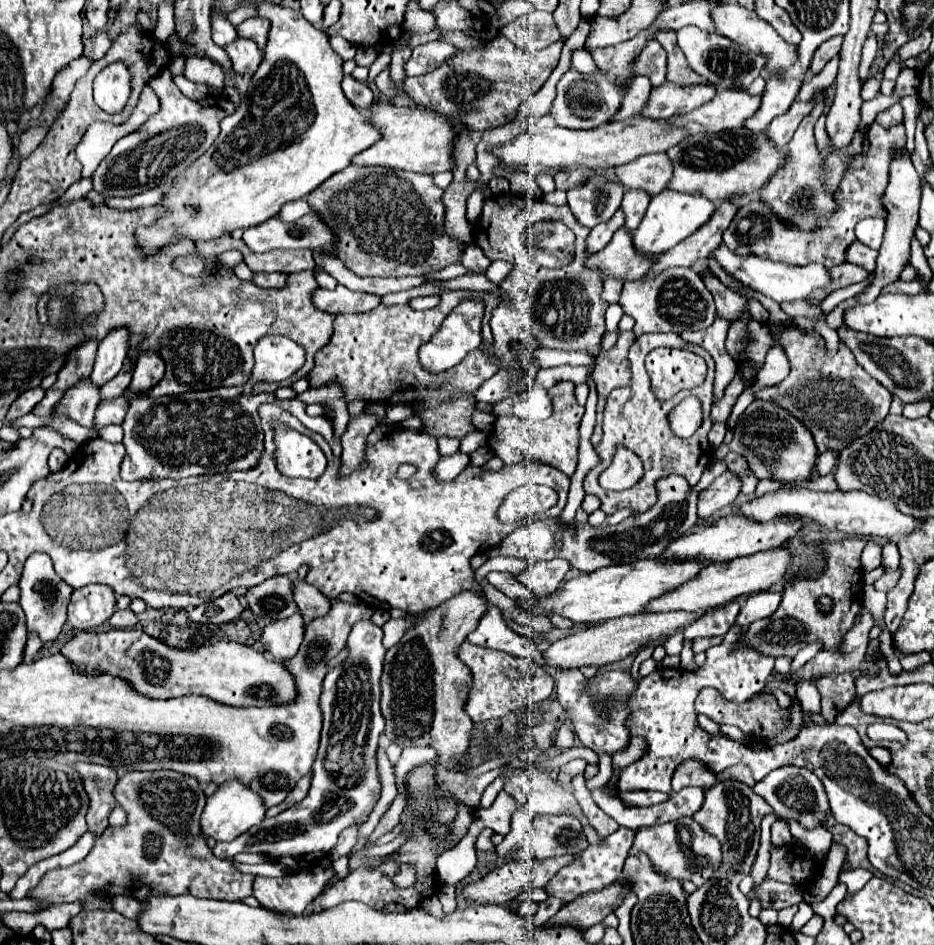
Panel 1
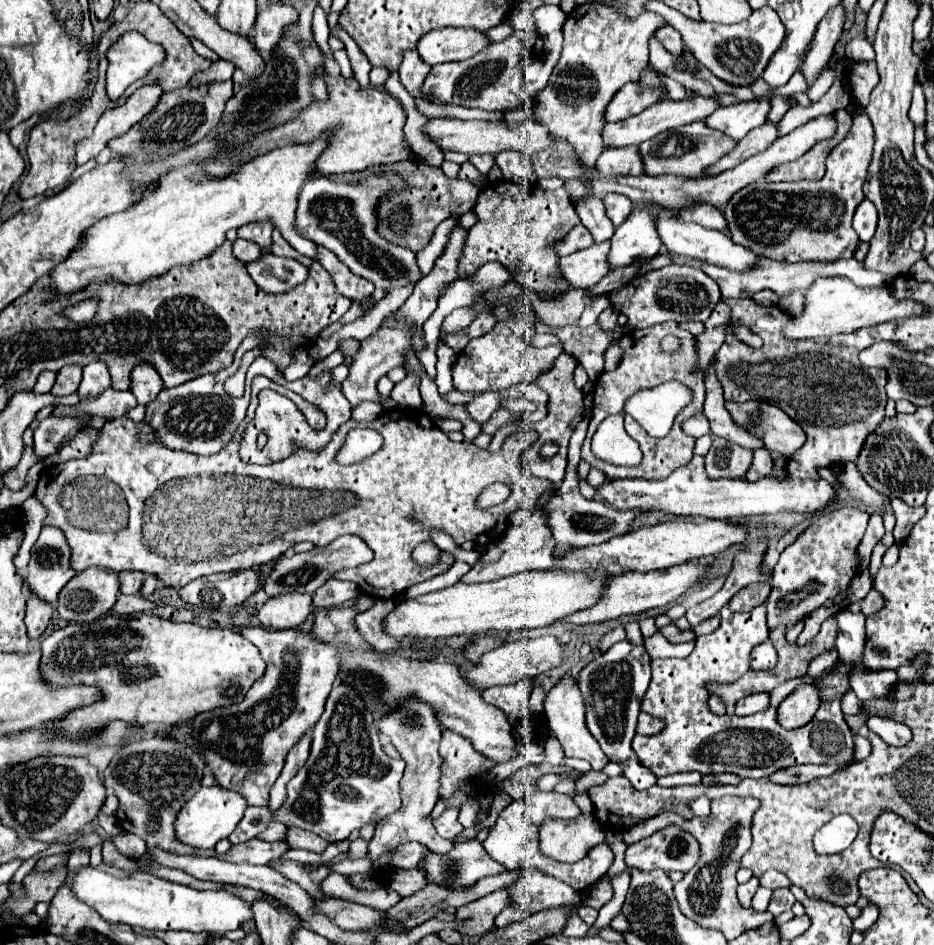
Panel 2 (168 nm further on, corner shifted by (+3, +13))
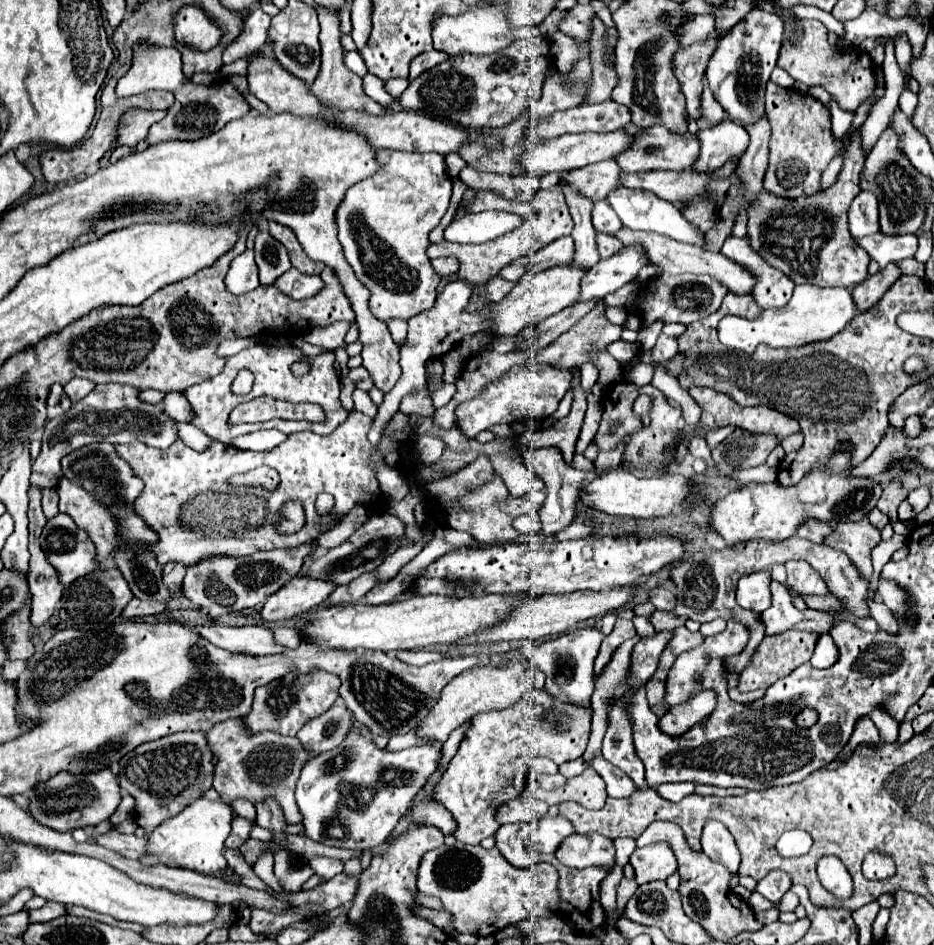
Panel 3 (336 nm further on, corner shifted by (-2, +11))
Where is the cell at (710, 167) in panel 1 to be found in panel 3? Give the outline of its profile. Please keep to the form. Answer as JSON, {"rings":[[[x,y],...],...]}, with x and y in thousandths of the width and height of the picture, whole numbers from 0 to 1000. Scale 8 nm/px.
{"rings":[[[699,133],[699,138],[691,138],[691,142],[682,144],[682,150],[669,159],[669,163],[661,165],[661,171],[667,182],[695,182],[695,180],[738,180],[746,171],[751,161],[751,150],[744,142],[721,142],[712,133]]]}

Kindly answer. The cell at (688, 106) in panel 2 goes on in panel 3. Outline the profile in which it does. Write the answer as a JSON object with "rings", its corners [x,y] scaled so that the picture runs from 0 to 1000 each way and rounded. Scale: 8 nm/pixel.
{"rings":[[[658,138],[652,142],[639,142],[639,140],[624,140],[624,142],[605,142],[592,148],[581,148],[573,157],[564,159],[560,163],[560,178],[564,184],[586,184],[586,182],[603,182],[622,178],[635,171],[643,171],[648,167],[658,167],[661,163],[669,161],[673,152],[678,150],[678,144],[669,138]]]}

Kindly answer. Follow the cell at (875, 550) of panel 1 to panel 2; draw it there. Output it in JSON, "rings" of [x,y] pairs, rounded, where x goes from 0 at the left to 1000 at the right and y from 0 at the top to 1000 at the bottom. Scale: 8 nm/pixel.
{"rings":[[[936,542],[936,544],[931,544],[927,565],[925,565],[923,574],[921,574],[921,593],[923,593],[923,599],[929,599],[931,597],[931,584],[944,571],[944,567],[946,567],[944,546],[940,542]]]}

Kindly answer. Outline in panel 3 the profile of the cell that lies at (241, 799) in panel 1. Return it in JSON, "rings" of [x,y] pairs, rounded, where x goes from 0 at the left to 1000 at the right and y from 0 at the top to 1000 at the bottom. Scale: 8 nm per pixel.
{"rings":[[[213,844],[211,849],[202,851],[194,861],[177,868],[172,874],[164,878],[164,883],[157,885],[160,889],[160,902],[162,906],[151,908],[153,914],[177,914],[187,919],[202,919],[209,923],[222,923],[228,925],[232,921],[239,921],[243,916],[239,908],[241,889],[247,880],[247,868],[249,857],[237,847],[219,847]]]}

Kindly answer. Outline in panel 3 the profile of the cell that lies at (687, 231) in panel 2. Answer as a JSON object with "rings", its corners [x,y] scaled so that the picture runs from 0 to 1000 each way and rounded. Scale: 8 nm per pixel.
{"rings":[[[665,199],[665,201],[656,201],[656,205],[652,205],[650,212],[656,222],[661,224],[661,229],[665,231],[667,239],[676,241],[676,243],[688,243],[688,246],[701,246],[701,248],[710,248],[716,250],[725,256],[733,256],[733,258],[742,258],[746,262],[755,262],[757,260],[757,250],[753,243],[748,243],[746,239],[742,239],[727,222],[725,216],[708,212],[706,207],[701,207],[699,203],[691,203],[691,201],[676,201],[676,199]]]}

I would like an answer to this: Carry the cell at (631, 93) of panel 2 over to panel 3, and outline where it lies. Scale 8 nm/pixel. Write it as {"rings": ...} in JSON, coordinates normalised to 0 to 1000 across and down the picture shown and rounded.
{"rings":[[[648,106],[643,110],[620,110],[618,114],[592,121],[592,125],[579,127],[577,135],[581,144],[592,146],[609,140],[656,140],[669,135],[673,129],[676,121],[671,112]]]}

